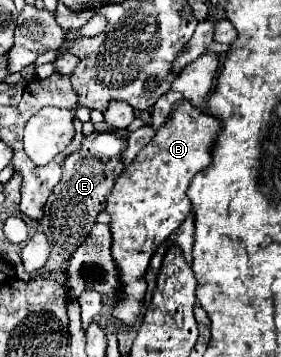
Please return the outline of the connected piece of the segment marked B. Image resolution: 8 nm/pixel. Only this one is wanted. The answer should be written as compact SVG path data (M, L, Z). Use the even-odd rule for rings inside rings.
M202 54L200 58L196 58L196 62L192 62L192 64L188 64L176 78L174 78L174 82L172 82L172 88L154 104L154 110L152 110L152 128L154 130L158 130L156 132L156 136L152 138L152 142L150 144L146 144L144 148L142 148L142 152L134 158L134 162L130 164L130 166L126 166L126 170L124 170L124 174L120 174L120 178L116 178L116 186L112 188L112 194L108 196L108 202L106 202L106 212L110 214L110 232L112 232L112 260L116 260L116 270L118 270L118 274L120 274L120 302L118 304L114 304L114 310L112 310L112 318L114 320L118 320L122 326L134 326L134 322L138 320L138 316L140 316L140 308L142 308L142 300L144 300L144 292L146 292L146 280L144 280L144 272L146 272L146 268L148 268L148 264L150 264L150 258L152 258L152 254L156 252L156 248L162 244L162 242L166 242L168 240L168 236L174 232L174 230L178 230L180 228L180 224L186 220L186 216L190 214L190 200L188 200L188 196L186 196L186 188L188 188L188 184L190 184L190 180L194 178L194 174L198 174L200 170L204 170L210 162L212 162L212 154L210 154L210 150L212 150L212 142L214 142L214 138L216 138L216 134L218 134L218 130L220 130L220 122L216 120L216 118L212 118L212 116L208 116L206 112L202 112L202 110L198 110L198 108L194 108L196 106L196 102L198 102L198 106L206 100L206 96L210 94L210 88L212 88L212 82L214 82L214 76L216 76L216 70L218 70L218 56L216 54ZM178 100L188 100L188 102L182 102L182 104L176 104L176 108L172 110L172 106L174 106L174 102L178 102Z

